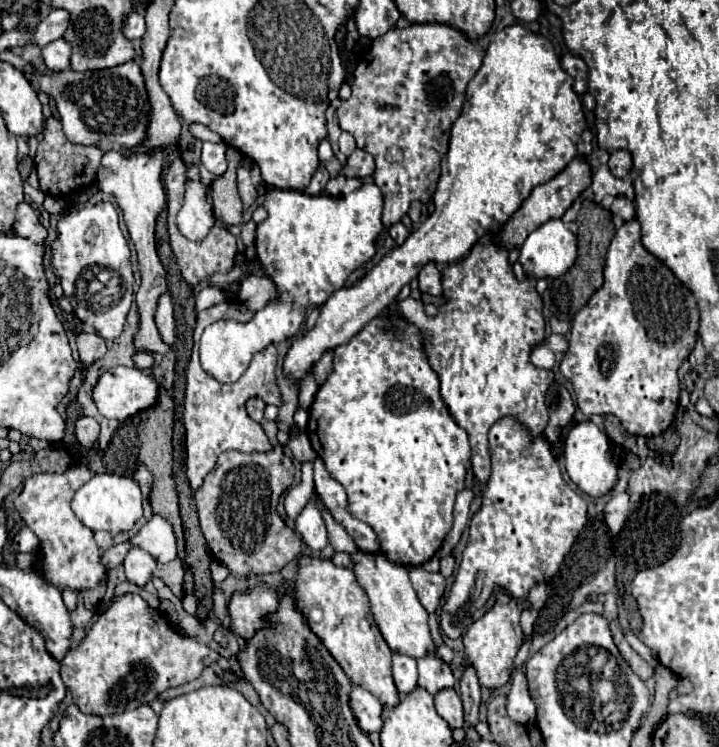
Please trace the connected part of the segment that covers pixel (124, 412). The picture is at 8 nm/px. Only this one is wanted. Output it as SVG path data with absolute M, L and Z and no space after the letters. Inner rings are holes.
M118 366L118 368L112 368L102 374L102 378L98 380L98 386L94 388L94 402L106 418L116 418L122 422L142 410L152 408L158 400L158 388L160 386L158 386L156 378L144 374L140 368Z

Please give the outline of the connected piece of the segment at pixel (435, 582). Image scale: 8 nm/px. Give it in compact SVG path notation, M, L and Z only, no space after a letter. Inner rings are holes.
M406 566L410 582L418 594L420 604L426 608L428 614L434 614L434 610L440 606L440 598L444 596L446 580L440 572L426 572L422 566Z

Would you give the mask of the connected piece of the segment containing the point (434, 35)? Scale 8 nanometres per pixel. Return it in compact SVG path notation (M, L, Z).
M410 24L406 28L392 28L388 30L384 36L378 36L370 48L370 52L366 54L366 60L362 60L356 70L354 70L354 84L352 84L352 96L348 100L342 100L340 108L338 108L338 124L344 132L350 132L354 138L356 138L356 144L358 148L366 150L368 154L374 154L374 160L376 160L376 170L372 174L374 182L378 184L378 188L382 190L384 194L384 216L382 216L382 222L384 226L388 228L390 224L394 222L400 222L400 218L408 212L410 208L410 202L412 202L412 190L410 190L410 180L406 174L428 174L428 188L434 188L436 182L438 182L438 172L440 172L440 160L442 156L448 152L448 140L450 140L450 128L454 124L454 120L460 116L462 108L464 108L464 102L466 102L466 86L468 82L474 78L474 74L478 72L480 64L482 64L482 56L484 56L484 50L478 46L478 42L474 40L468 40L462 32L450 28L450 26L444 26L444 24Z

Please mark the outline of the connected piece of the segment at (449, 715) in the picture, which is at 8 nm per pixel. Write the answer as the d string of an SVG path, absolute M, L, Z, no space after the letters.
M444 688L434 694L434 704L436 712L450 724L450 728L460 728L464 726L464 710L462 710L462 700L456 694L454 688Z

